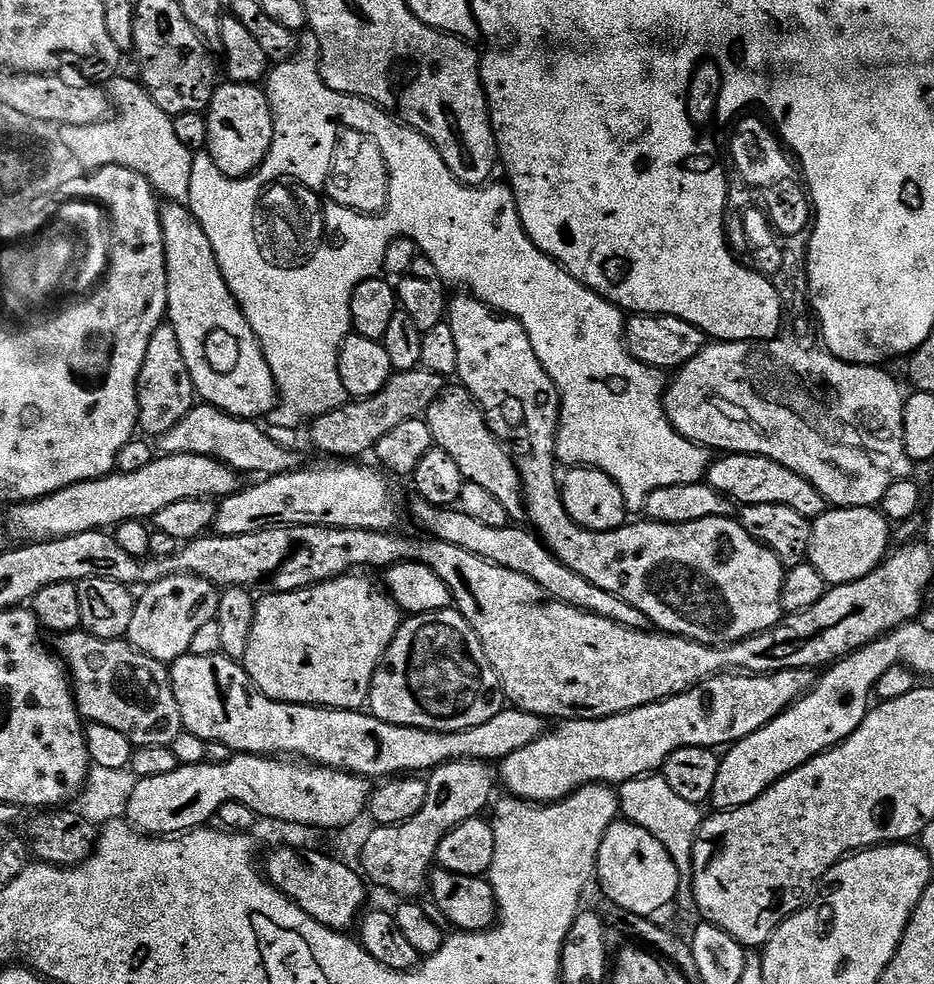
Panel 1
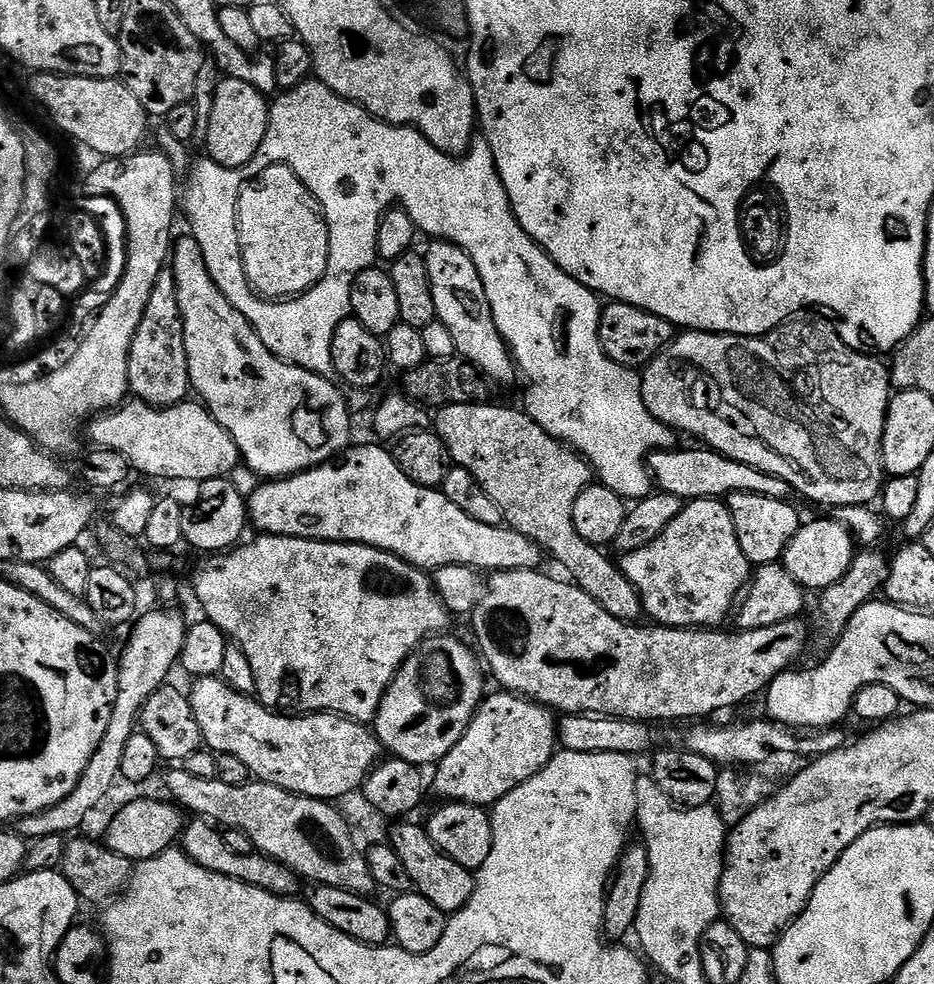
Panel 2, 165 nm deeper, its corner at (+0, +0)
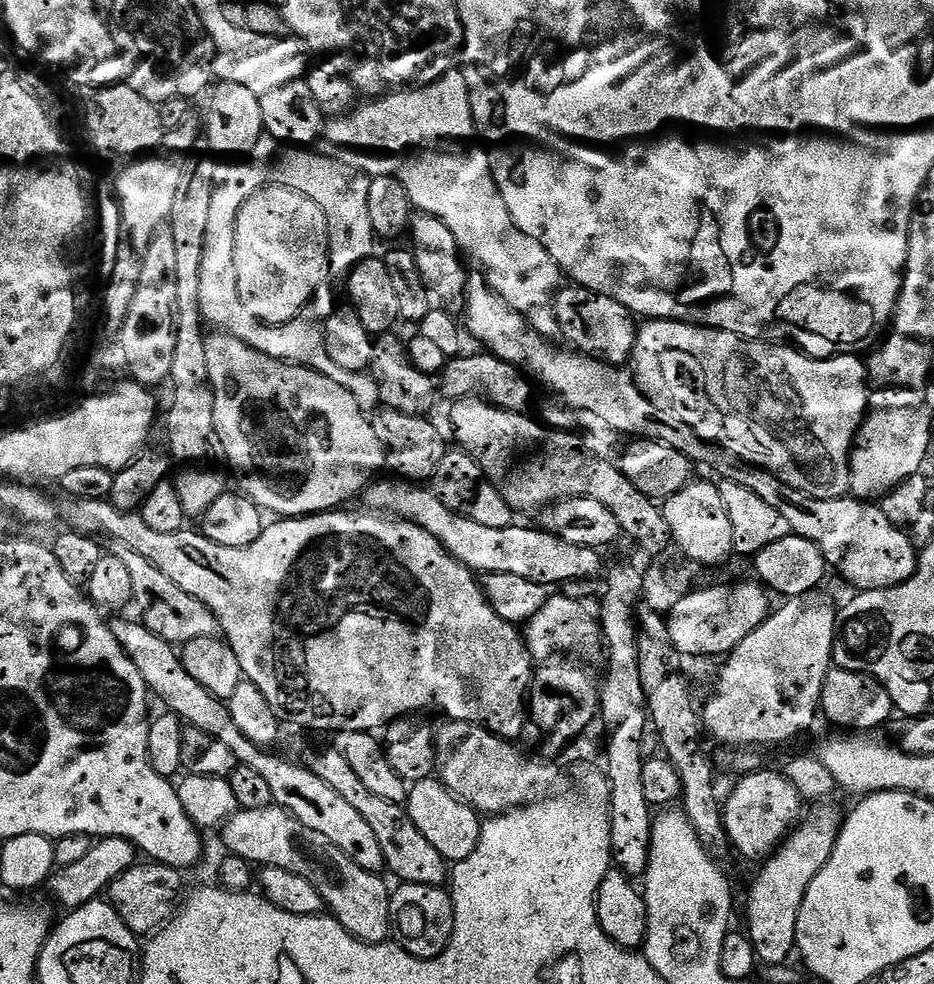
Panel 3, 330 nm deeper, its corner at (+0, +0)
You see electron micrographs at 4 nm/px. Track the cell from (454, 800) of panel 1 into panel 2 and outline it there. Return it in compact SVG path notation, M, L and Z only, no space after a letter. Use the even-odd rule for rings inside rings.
M496 690L496 693L485 695L476 709L474 718L468 723L466 734L458 738L454 750L440 759L435 765L436 777L431 777L430 788L437 792L444 802L458 804L475 804L477 806L494 806L510 790L522 786L534 774L552 761L558 751L558 716L553 709L545 708L534 700L525 700L522 696L514 696L511 692Z

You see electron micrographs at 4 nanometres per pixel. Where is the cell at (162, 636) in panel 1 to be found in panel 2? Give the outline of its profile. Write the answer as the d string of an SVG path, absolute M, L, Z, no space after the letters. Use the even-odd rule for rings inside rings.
M176 610L164 611L168 612L148 612L145 616L143 613L131 625L132 637L125 642L124 653L119 653L118 656L118 694L110 726L106 728L106 734L98 744L98 750L88 763L78 786L67 798L58 802L55 808L47 808L33 816L19 817L18 831L25 840L31 842L43 836L67 837L75 833L85 821L85 815L105 797L110 786L120 779L122 757L130 738L138 731L140 712L149 698L160 688L165 687L167 680L164 679L171 674L172 667L174 669L177 667L190 627L189 621L184 621L178 613L172 612Z

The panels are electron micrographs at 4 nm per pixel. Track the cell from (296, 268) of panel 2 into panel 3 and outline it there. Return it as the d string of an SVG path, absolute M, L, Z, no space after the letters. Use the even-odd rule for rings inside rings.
M268 185L256 191L238 210L234 230L234 274L238 274L238 298L242 298L244 309L269 326L288 324L299 316L329 279L328 230L325 211L314 198L306 198L306 194L284 185Z

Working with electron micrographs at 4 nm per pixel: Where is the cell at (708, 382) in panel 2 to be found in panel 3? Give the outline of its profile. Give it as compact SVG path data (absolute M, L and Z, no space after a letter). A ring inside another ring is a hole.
M648 320L645 325L636 334L630 372L640 387L640 393L650 398L654 406L676 412L678 418L688 420L688 404L700 400L700 412L704 417L698 428L705 440L719 444L746 462L765 468L782 478L782 482L794 486L794 490L802 490L814 498L829 500L849 495L852 444L860 423L868 414L870 395L869 378L856 360L812 364L812 360L800 360L796 352L779 346L760 348L758 342L719 332L717 328L702 328L680 320ZM711 412L720 415L720 432L712 428L712 420L708 417Z

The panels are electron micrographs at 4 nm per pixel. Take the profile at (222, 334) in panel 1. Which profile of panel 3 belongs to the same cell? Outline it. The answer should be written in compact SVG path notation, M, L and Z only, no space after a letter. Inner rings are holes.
M212 334L206 342L206 363L210 366L210 382L214 390L214 430L218 430L218 438L222 438L222 450L226 450L228 467L233 473L244 476L239 487L243 495L248 496L265 513L273 512L276 518L291 518L294 516L314 516L318 512L331 512L339 509L347 500L352 500L356 495L363 493L368 485L373 483L376 471L385 467L384 447L374 434L369 413L363 412L354 402L354 394L338 382L326 378L326 374L315 372L312 368L303 368L301 364L287 364L284 360L275 360L258 350L251 348L231 334Z

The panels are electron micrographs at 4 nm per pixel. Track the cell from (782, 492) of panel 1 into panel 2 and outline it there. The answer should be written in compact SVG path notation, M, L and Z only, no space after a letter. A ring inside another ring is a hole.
M695 446L696 448L684 448L679 450L661 450L653 452L646 463L651 472L655 487L666 494L674 494L685 502L690 500L718 500L727 497L730 492L753 492L770 498L788 500L793 495L794 489L785 480L779 480L777 476L771 476L760 472L756 468L746 466L737 460L727 460L721 452L713 452L707 446Z

